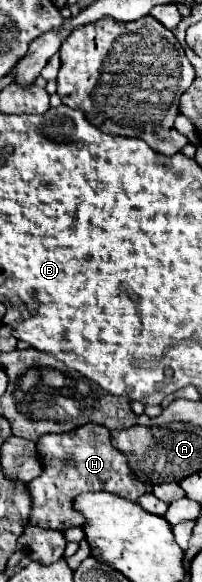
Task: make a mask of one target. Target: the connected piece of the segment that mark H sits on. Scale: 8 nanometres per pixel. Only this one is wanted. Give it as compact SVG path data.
M83 425L69 433L39 437L37 453L43 463L43 473L27 485L31 497L29 525L57 531L61 531L61 527L81 527L85 519L73 511L73 499L83 491L107 491L127 501L137 501L141 495L151 493L151 485L141 483L133 475L127 457L111 445L109 429L101 425Z

